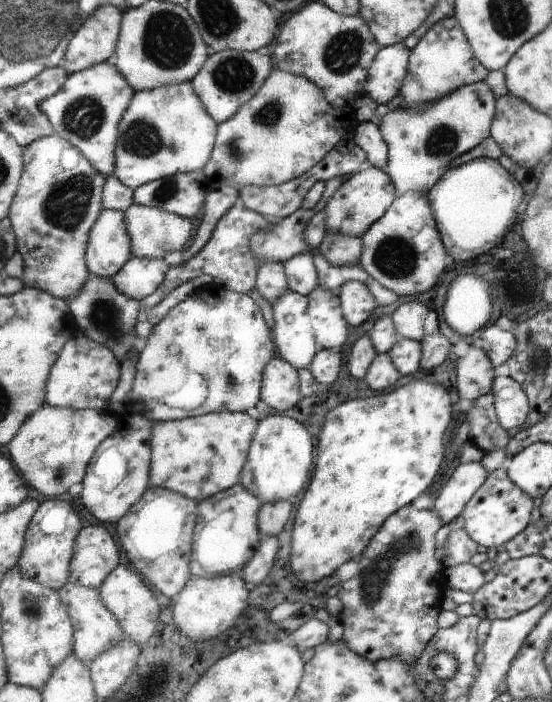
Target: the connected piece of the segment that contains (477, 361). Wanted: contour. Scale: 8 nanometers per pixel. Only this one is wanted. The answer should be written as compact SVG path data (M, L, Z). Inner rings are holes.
M469 346L469 352L457 360L457 390L459 398L477 402L481 396L493 390L497 378L495 364L483 348Z

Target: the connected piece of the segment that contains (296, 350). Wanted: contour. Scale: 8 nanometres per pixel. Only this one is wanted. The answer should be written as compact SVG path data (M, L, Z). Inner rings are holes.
M291 292L287 296L283 296L281 300L277 300L273 304L273 334L275 334L275 342L277 342L277 354L281 358L285 358L287 362L291 362L297 370L309 370L313 366L313 360L317 358L317 354L321 352L319 340L317 340L317 330L313 324L313 318L309 314L311 302L309 296L303 296L299 292Z

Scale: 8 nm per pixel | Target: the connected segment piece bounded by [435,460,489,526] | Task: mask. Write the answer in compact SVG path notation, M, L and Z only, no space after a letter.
M483 460L461 464L455 472L455 476L441 488L439 500L435 510L445 520L445 526L449 526L455 518L459 518L465 512L465 506L469 506L469 500L485 486L489 480L489 470L485 468Z

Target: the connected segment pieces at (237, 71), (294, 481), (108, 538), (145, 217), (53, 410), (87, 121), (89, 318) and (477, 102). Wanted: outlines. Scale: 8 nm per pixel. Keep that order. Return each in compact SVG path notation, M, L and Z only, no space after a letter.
M225 50L219 54L213 54L201 74L197 74L191 82L197 94L203 98L209 114L223 124L229 122L241 106L245 106L265 84L265 80L273 74L273 54L271 50L259 50L259 52L241 52L241 50Z
M269 416L261 422L257 430L257 442L249 452L249 462L243 472L241 484L257 494L265 504L267 502L293 502L311 474L313 468L313 440L303 424L289 416Z
M87 526L77 538L71 582L101 590L111 572L119 566L119 548L105 526Z
M131 206L127 210L127 226L129 234L133 240L133 254L135 258L151 260L151 258L165 258L173 250L183 250L187 248L187 242L193 236L193 222L181 214L161 210L161 208L149 208L149 206Z
M49 402L25 422L21 434L9 444L11 458L15 466L19 466L21 474L25 474L27 482L33 490L43 496L63 496L69 494L73 484L83 484L93 462L93 456L101 448L101 444L111 438L119 430L119 416L103 410L73 410L73 408L57 408Z
M103 62L91 66L83 72L69 76L65 88L43 102L43 110L49 114L59 136L67 138L73 146L81 148L81 152L105 174L105 178L113 176L117 170L117 144L121 138L121 120L125 112L133 104L135 98L133 84L121 74L115 62Z
M91 276L87 280L87 284L81 288L81 292L73 298L67 300L75 322L79 324L81 330L87 332L87 338L101 342L103 346L109 346L117 352L119 360L125 360L131 348L137 348L139 352L143 352L147 348L147 340L137 336L137 312L139 312L139 300L123 294L117 284L109 278L99 278L99 276Z
M477 82L463 86L435 104L423 106L401 106L381 118L377 126L387 146L387 168L395 180L399 196L403 194L427 194L437 186L445 172L455 166L453 162L477 146L481 146L493 134L493 122L497 118L497 94L489 82Z

